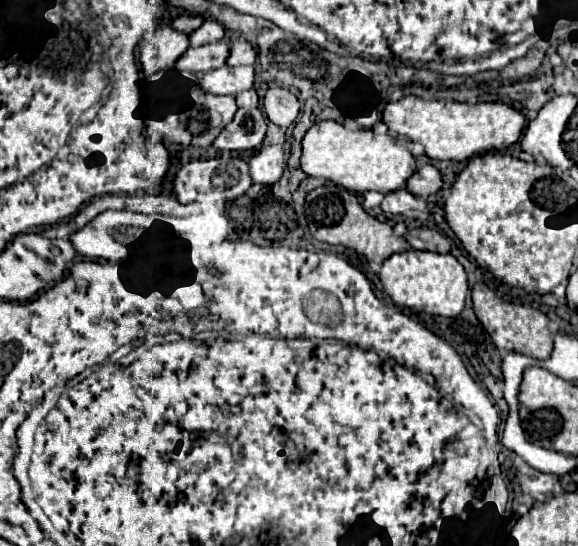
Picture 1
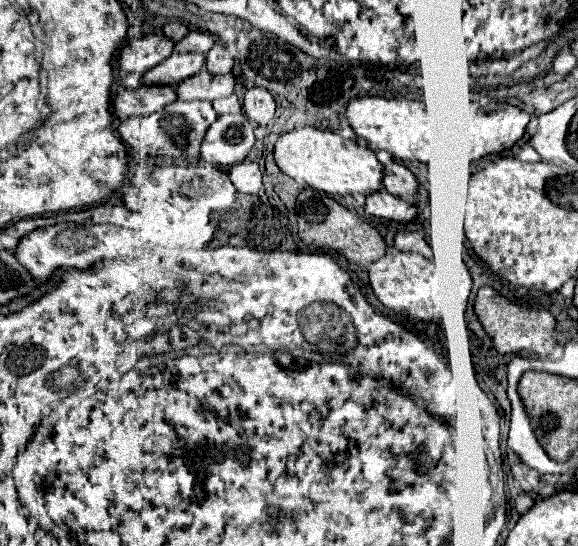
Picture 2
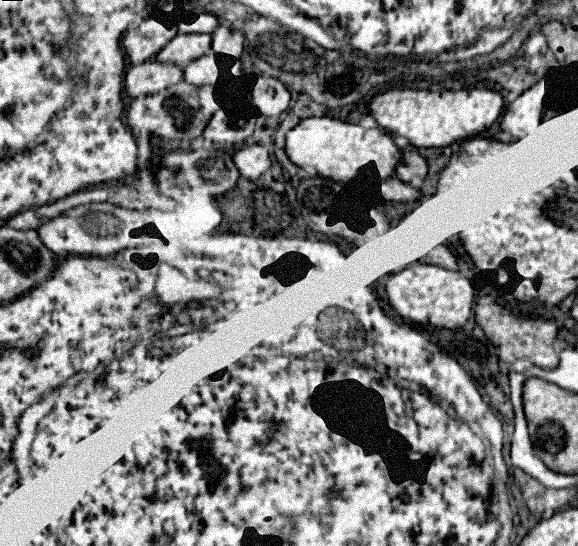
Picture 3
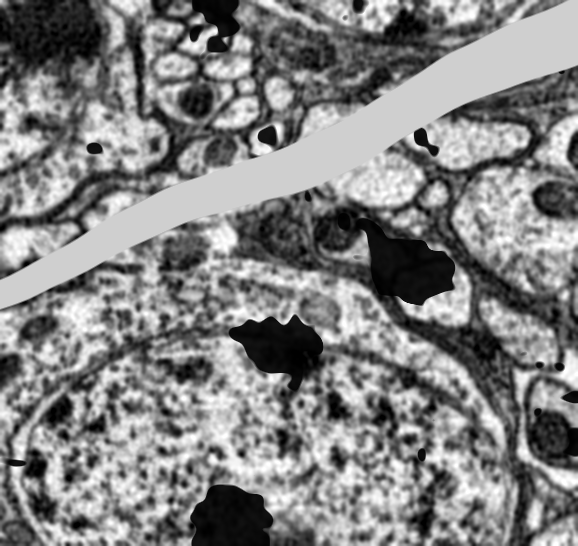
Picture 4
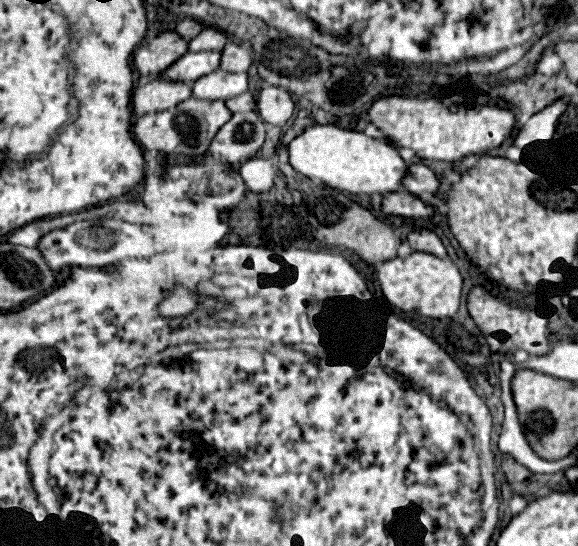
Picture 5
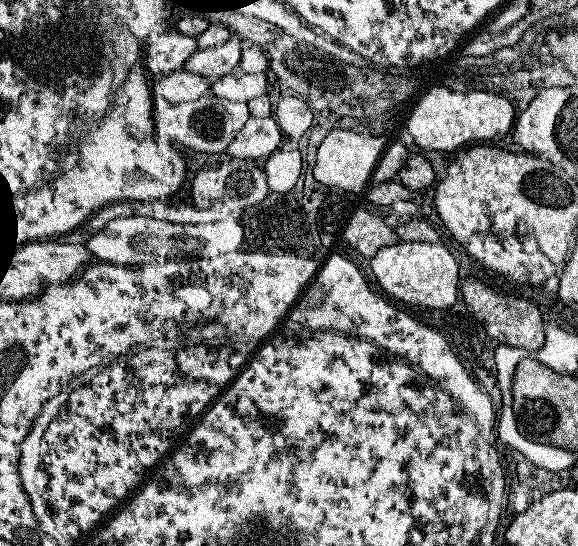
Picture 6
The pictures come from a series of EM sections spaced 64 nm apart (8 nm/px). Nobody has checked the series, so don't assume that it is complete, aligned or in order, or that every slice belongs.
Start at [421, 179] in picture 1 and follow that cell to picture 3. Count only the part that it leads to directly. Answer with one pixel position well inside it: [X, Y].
[412, 166]

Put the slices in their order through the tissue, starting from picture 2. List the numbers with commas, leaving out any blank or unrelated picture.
2, 5, 3, 1, 6, 4

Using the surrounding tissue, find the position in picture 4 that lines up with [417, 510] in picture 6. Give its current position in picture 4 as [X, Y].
[432, 532]

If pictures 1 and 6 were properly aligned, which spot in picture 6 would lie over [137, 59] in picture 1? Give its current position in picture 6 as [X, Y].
[142, 63]

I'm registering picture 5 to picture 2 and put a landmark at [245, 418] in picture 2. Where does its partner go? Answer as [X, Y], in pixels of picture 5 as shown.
[258, 417]

